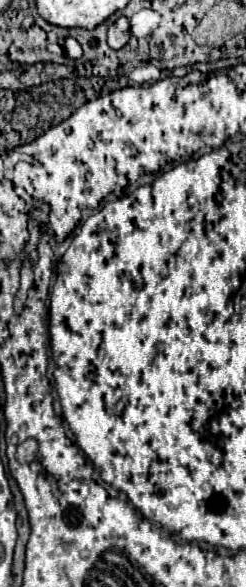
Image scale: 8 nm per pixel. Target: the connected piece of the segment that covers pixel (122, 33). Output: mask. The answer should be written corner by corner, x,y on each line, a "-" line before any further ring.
119,17
115,23
111,23
107,31
107,42
111,45
111,49
121,49
129,37
131,37
131,25
127,17

